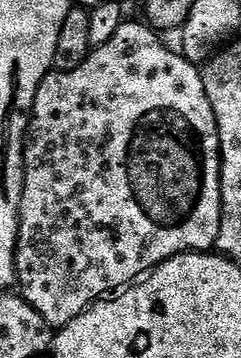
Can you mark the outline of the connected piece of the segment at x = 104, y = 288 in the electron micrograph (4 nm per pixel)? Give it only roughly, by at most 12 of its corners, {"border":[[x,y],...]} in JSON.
{"border":[[126,21],[48,72],[19,294],[54,329],[220,228],[204,76]]}

